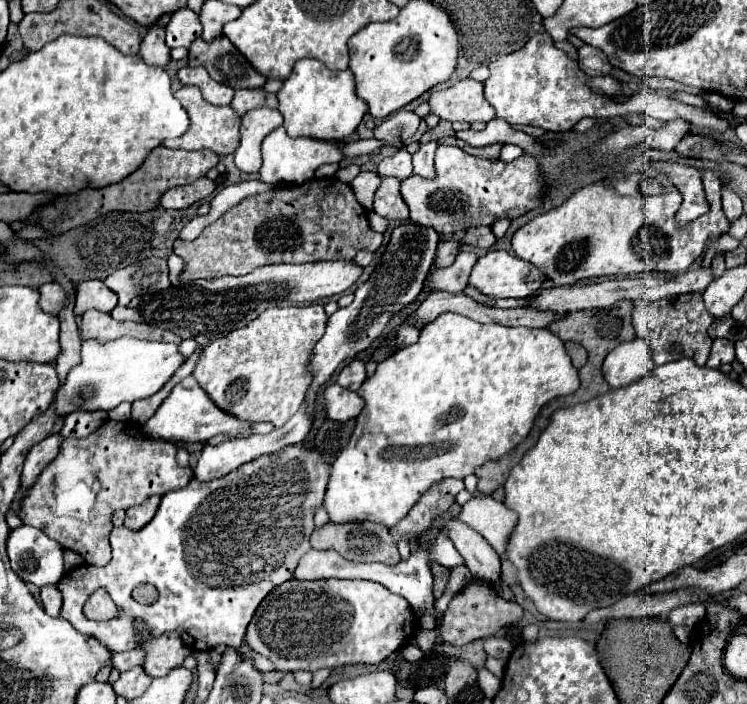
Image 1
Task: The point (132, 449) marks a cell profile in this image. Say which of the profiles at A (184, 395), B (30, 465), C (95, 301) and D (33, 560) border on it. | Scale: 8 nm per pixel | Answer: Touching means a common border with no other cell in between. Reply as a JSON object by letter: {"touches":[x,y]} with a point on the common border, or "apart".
{"A":{"touches":[152,438]},"B":{"touches":[38,475]},"C":"apart","D":{"touches":[45,534]}}

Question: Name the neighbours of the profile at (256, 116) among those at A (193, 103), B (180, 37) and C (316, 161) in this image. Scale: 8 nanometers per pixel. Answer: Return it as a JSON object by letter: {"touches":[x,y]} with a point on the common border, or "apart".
{"A":{"touches":[240,134]},"B":"apart","C":{"touches":[261,145]}}

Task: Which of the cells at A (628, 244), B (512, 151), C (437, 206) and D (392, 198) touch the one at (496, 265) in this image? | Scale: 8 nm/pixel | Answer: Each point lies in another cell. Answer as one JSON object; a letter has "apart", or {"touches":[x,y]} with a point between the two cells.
{"A":{"touches":[531,263]},"B":"apart","C":"apart","D":"apart"}

